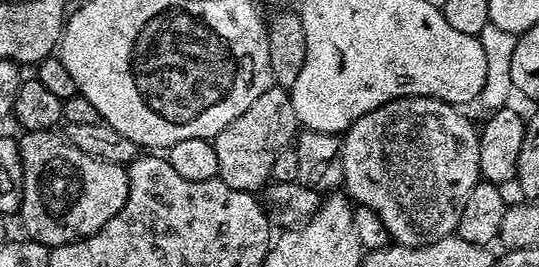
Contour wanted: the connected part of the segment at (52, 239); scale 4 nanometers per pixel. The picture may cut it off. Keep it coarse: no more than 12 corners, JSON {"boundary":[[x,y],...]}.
{"boundary":[[61,135],[20,140],[25,235],[96,234],[128,198],[123,165]]}

